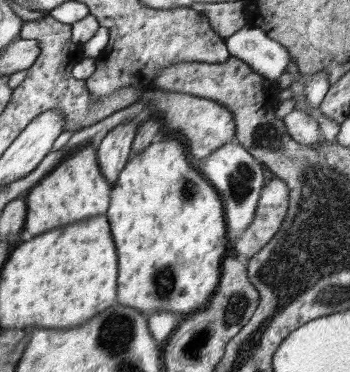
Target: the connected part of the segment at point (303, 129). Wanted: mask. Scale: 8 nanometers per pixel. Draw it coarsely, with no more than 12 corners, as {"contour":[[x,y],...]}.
{"contour":[[302,109],[283,118],[295,142],[313,148],[324,140],[317,119]]}

